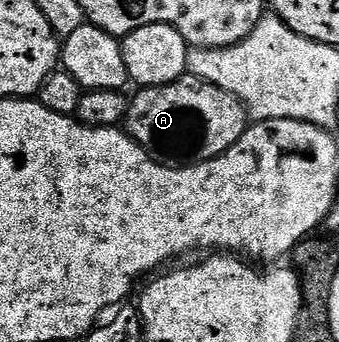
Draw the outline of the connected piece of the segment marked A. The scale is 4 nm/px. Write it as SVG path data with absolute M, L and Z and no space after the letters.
M186 76L175 80L171 84L166 86L147 86L136 91L137 95L132 95L129 107L125 113L125 120L123 123L123 129L130 138L134 138L137 143L146 148L151 148L151 153L158 162L164 162L167 166L174 168L179 166L198 166L203 164L207 160L211 160L215 156L223 156L223 152L227 152L227 148L231 148L240 138L245 135L247 127L250 125L251 119L248 114L245 113L245 105L243 105L238 98L231 97L227 92L220 90L218 86L213 86L210 82L204 82L202 78L194 78L192 76Z

